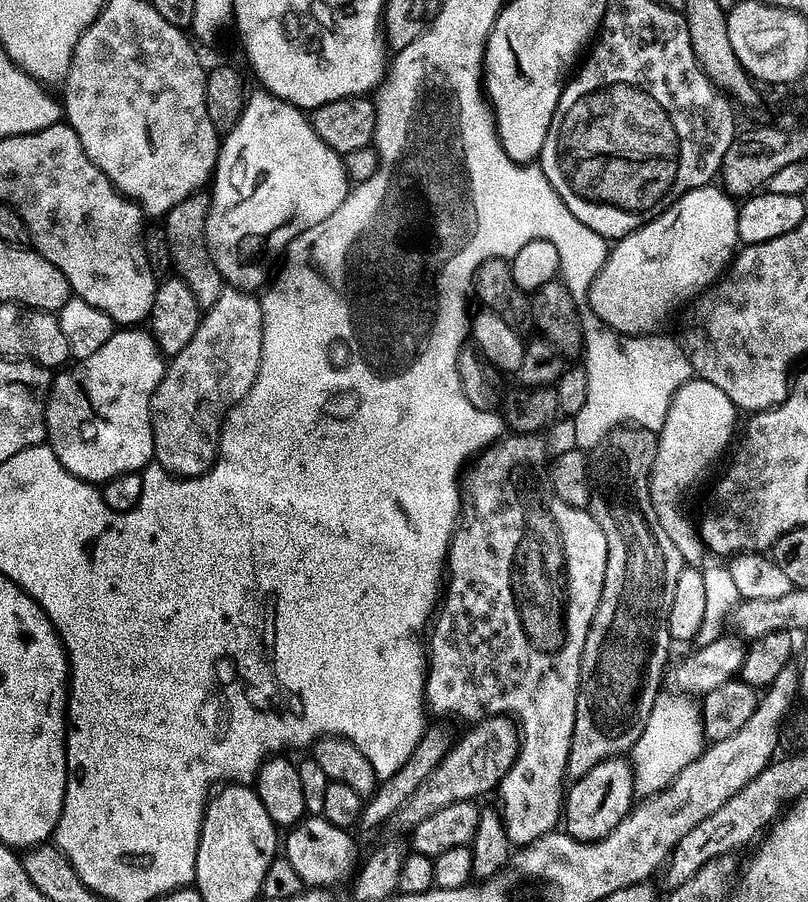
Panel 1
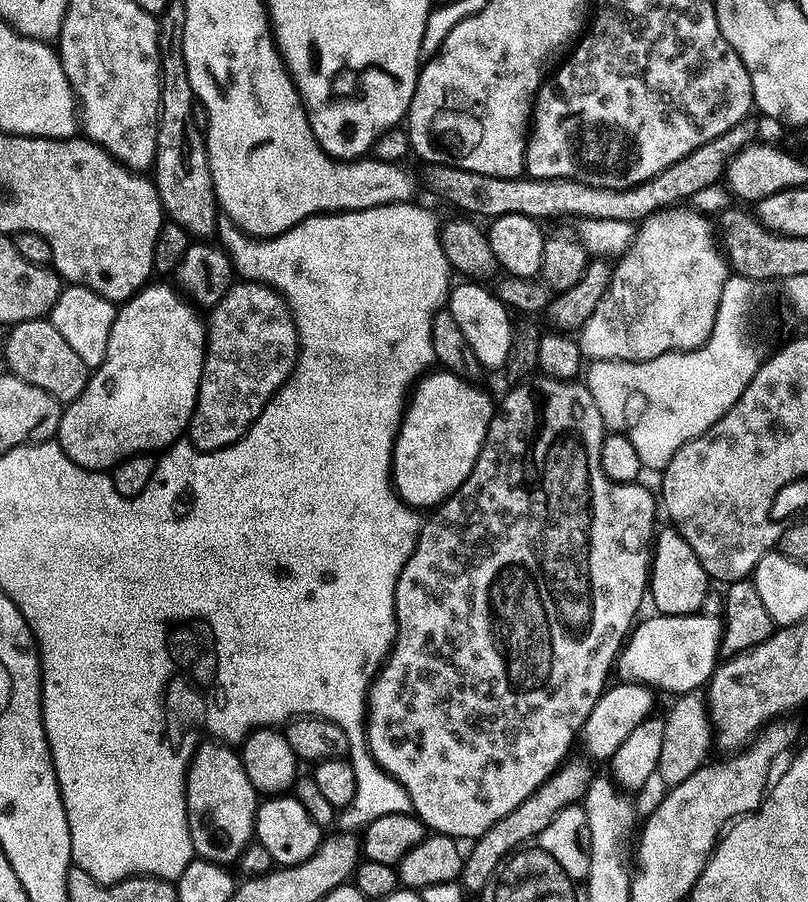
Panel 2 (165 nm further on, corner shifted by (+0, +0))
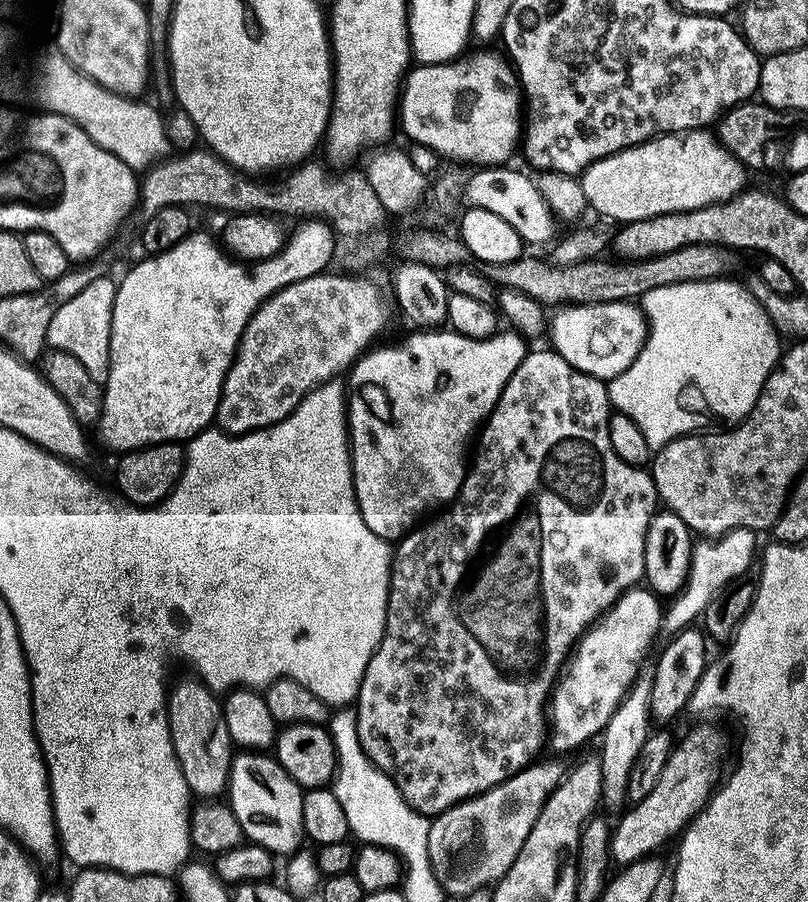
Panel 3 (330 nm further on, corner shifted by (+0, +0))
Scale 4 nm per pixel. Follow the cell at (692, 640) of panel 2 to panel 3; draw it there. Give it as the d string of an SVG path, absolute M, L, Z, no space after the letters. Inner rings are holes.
M637 586L627 592L615 606L603 617L596 621L585 632L579 644L576 645L567 665L566 671L561 675L550 697L550 724L556 727L556 737L551 737L553 744L560 752L568 752L571 748L580 748L587 740L592 740L601 735L604 729L614 718L618 706L631 692L633 684L640 679L644 659L652 648L652 643L662 633L665 611L660 608L661 601L655 592L644 586Z

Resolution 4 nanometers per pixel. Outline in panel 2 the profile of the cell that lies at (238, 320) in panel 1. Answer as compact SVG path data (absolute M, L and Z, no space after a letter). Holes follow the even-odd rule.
M240 282L233 286L220 305L211 309L206 327L208 351L200 379L200 399L196 401L196 413L192 415L190 425L190 442L200 452L220 452L248 435L252 423L292 379L300 358L300 331L296 329L296 319L287 300L268 285L251 282Z

